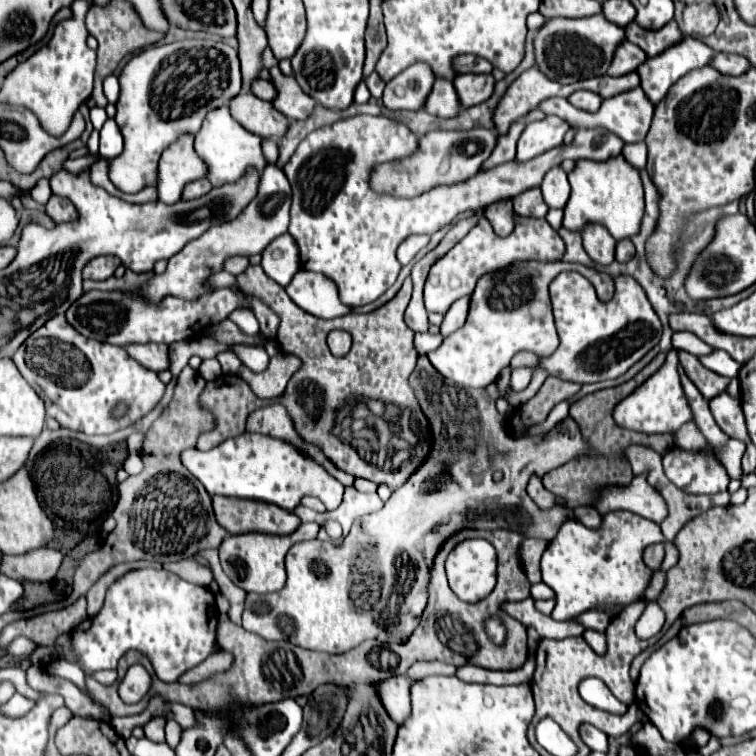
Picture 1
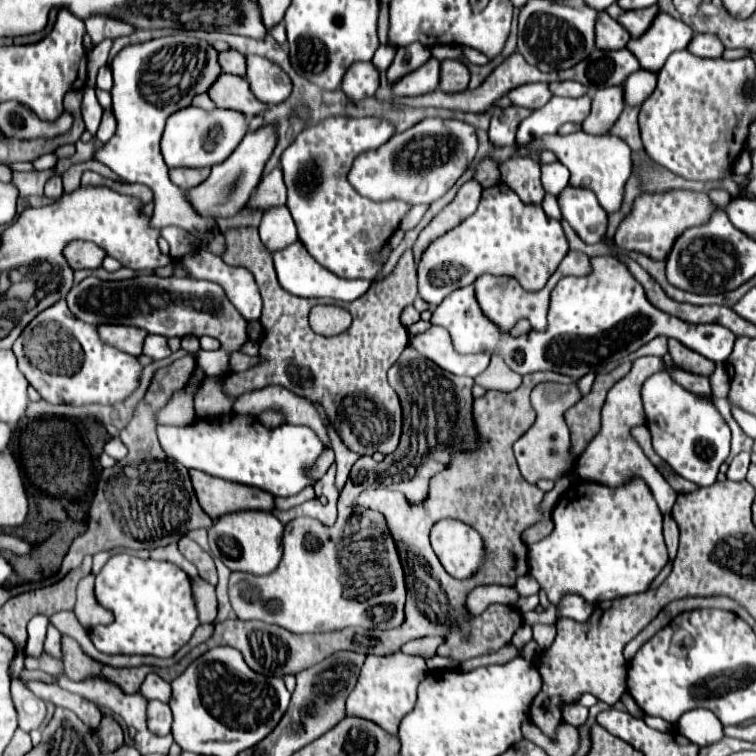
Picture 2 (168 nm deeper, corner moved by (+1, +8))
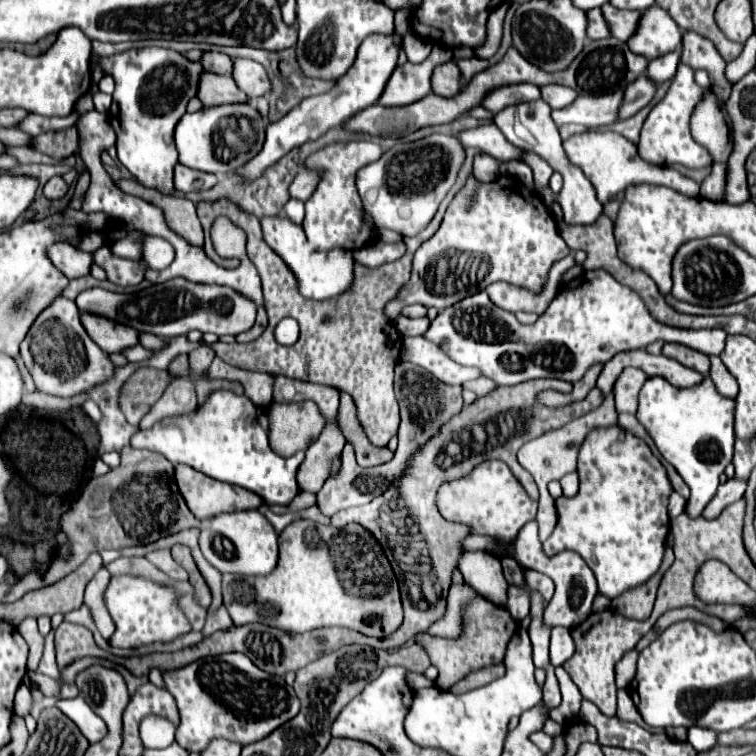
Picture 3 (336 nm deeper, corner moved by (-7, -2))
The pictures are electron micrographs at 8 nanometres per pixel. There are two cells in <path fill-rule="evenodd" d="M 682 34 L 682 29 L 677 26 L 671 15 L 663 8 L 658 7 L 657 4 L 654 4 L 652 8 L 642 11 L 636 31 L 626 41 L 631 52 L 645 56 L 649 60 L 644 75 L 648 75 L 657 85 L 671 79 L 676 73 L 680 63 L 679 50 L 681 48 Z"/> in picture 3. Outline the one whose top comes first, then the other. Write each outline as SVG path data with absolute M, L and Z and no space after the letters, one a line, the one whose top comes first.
M654 4L652 8L642 11L640 23L637 24L636 31L626 43L631 49L631 52L645 56L648 60L654 60L659 56L667 54L667 52L680 50L682 34L682 29L677 26L671 15L663 10L663 8L658 7L657 4Z
M680 51L667 52L654 60L649 60L648 68L644 75L653 80L657 85L674 77L678 64L680 63Z

